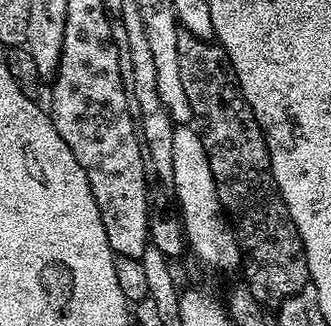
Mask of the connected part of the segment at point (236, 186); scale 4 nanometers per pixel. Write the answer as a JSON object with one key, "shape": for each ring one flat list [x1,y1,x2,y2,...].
{"shape":[[181,30,178,34,178,74,182,78,182,86,186,89,186,99,190,101,190,110,198,125,202,146,206,146,210,174,216,183,216,197,235,231,242,260,248,263,244,268,247,288,260,305,279,305,280,301,305,291,310,277,300,235,272,177,272,163,268,157,264,132,254,118,254,110,250,110,242,94,226,50,221,48,219,43,199,40,194,34]]}

